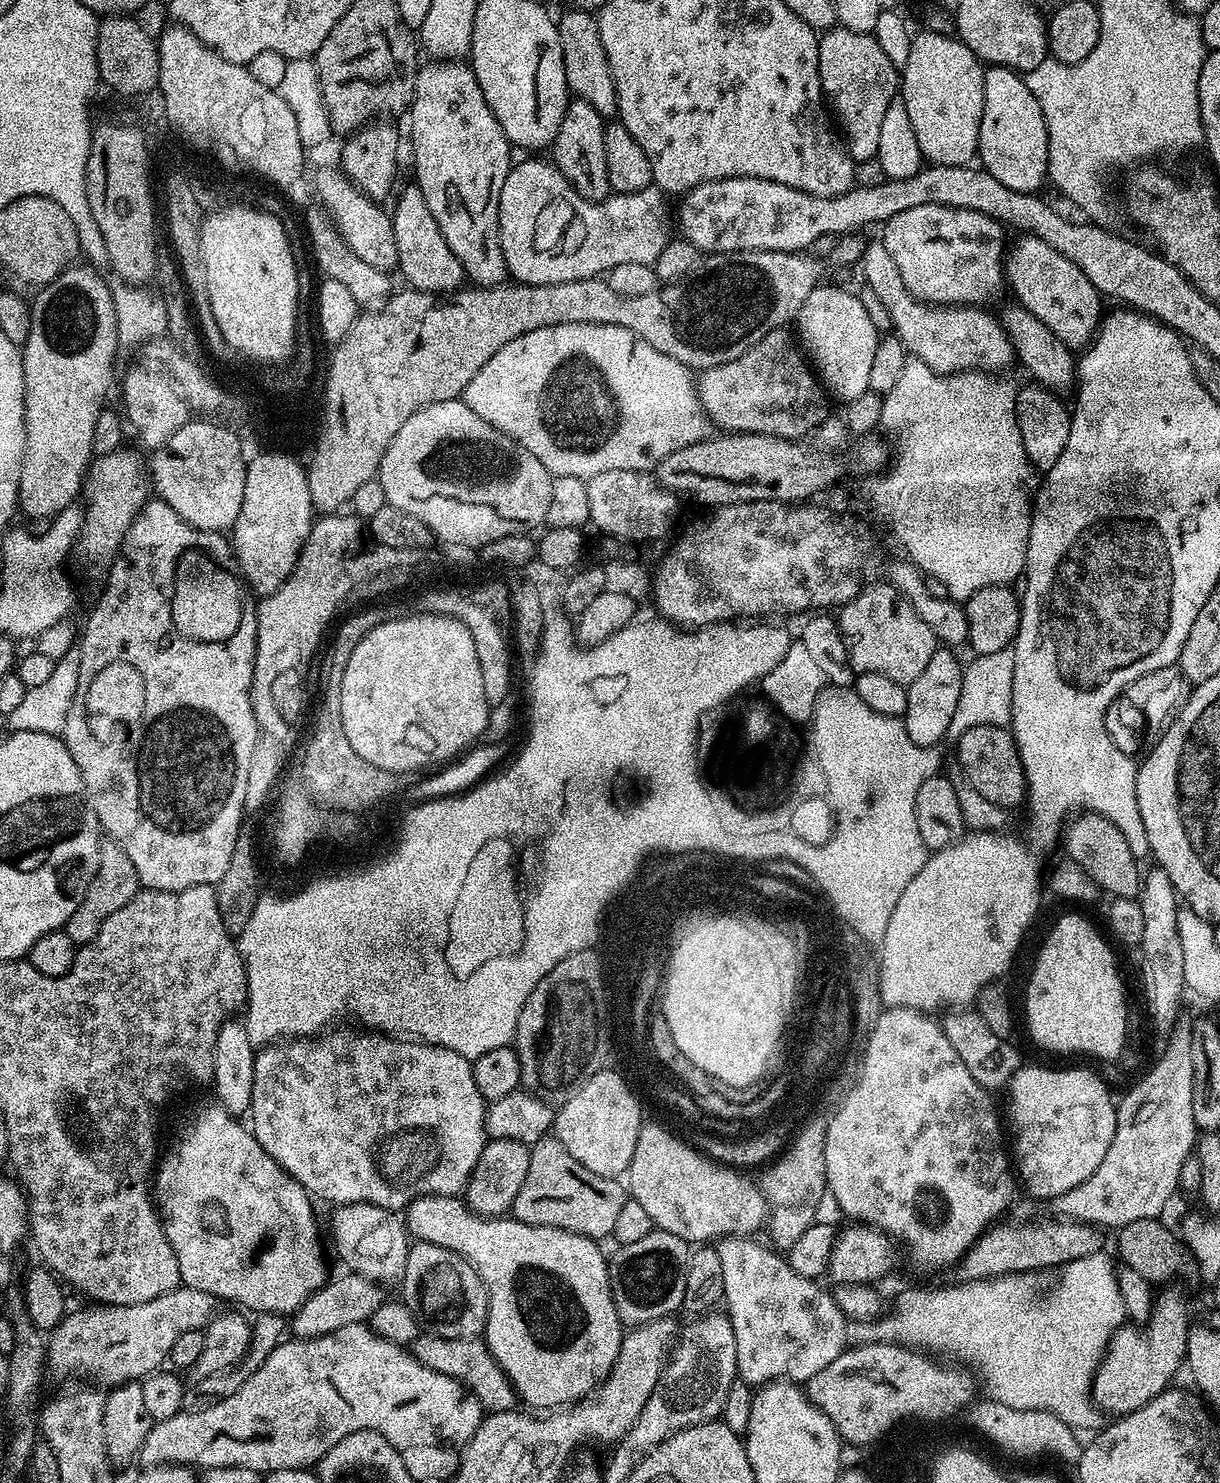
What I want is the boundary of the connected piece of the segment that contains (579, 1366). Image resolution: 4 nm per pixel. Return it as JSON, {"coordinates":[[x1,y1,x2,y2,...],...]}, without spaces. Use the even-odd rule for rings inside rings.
{"coordinates":[[421,1196,419,1200,412,1201,406,1209,406,1227,417,1241,442,1246,446,1250,456,1252,463,1260,468,1260,470,1266,474,1266,474,1270,480,1275,488,1291,488,1321,484,1327,482,1339,488,1345,489,1352,496,1360,497,1365,508,1376,517,1397,523,1403,525,1400,529,1404,529,1406,527,1405,529,1409,560,1410,565,1406,575,1405,577,1402,591,1397,599,1389,601,1383,608,1379,608,1375,612,1373,612,1368,616,1365,626,1328,621,1324,618,1310,614,1306,612,1279,608,1276,609,1261,606,1259,606,1252,604,1256,603,1250,600,1249,601,1245,597,1241,573,1232,563,1232,561,1228,539,1228,533,1224,524,1224,515,1218,479,1216,477,1212,468,1207,463,1199,455,1196]]}

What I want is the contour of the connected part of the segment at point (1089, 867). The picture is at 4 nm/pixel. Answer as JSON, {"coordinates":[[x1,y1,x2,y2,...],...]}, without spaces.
{"coordinates":[[1083,811,1073,815,1063,829,1062,848,1063,844,1063,855,1078,866,1082,866,1082,870,1086,870,1086,874,1090,874,1094,883,1109,897,1139,897,1142,868,1134,858,1122,830,1118,830,1114,822,1110,822,1104,816,1099,816,1097,812]]}

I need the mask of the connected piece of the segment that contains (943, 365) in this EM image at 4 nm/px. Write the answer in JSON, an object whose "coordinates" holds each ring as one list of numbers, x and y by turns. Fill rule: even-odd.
{"coordinates":[[869,239,864,246,864,256,858,265,859,271,864,271,864,280,867,291,875,294,882,302,886,314,890,314,892,332,900,339,902,346,908,351,909,357,914,360,926,362,930,370,934,370,943,376,952,376,956,372,987,372,1000,374,1014,364,1012,343,1006,334,1003,324,995,315,984,312,980,306,945,306,942,304,926,304,924,301,914,298,910,290,906,290,906,282,902,282,902,274,898,271,898,265,894,258,890,258,890,250,886,250,883,239]]}

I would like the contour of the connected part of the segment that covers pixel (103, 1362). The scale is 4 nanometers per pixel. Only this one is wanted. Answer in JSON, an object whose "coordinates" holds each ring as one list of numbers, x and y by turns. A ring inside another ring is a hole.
{"coordinates":[[178,1287,152,1298,150,1302,122,1306,111,1302,100,1302,89,1312,69,1311,61,1320,60,1325,53,1328,46,1340,46,1368,49,1373,60,1376,63,1372,85,1372,93,1376,95,1383,100,1386,115,1386,139,1382,145,1376,157,1371,167,1361,170,1346,174,1346,181,1334,190,1334,207,1329,217,1315,216,1297,202,1290]]}

